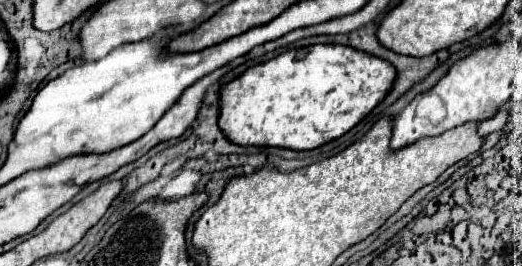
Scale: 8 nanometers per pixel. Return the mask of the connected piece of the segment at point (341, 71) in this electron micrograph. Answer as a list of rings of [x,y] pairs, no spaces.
[[[309,45],[247,69],[221,89],[219,127],[237,145],[315,149],[367,117],[391,91],[397,71],[389,61],[349,45]]]

